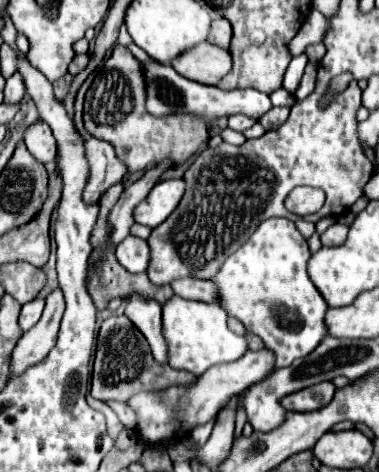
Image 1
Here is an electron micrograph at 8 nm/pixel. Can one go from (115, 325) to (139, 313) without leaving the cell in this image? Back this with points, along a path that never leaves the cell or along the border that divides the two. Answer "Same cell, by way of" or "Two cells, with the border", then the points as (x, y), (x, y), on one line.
Two cells, with the border (124, 315), (146, 337), (154, 358), (160, 364), (167, 363)

